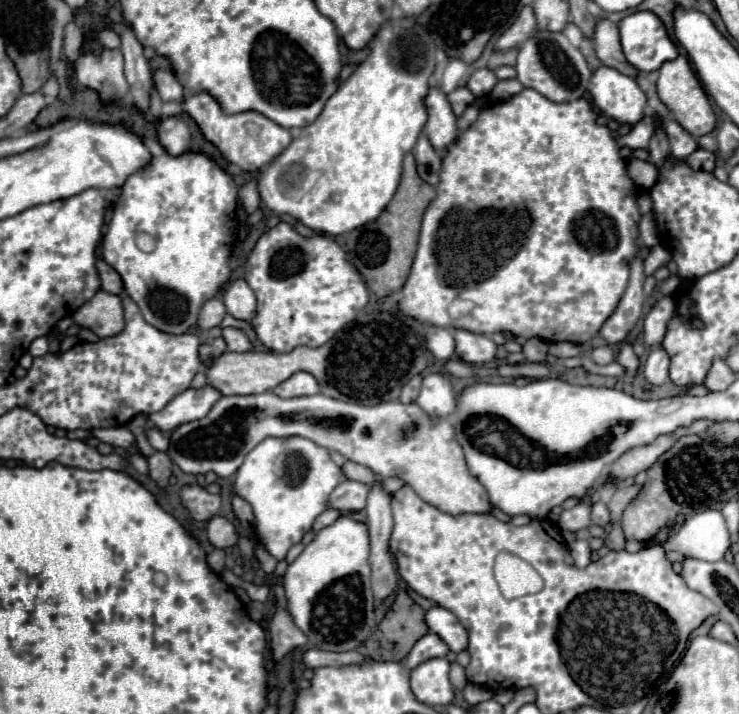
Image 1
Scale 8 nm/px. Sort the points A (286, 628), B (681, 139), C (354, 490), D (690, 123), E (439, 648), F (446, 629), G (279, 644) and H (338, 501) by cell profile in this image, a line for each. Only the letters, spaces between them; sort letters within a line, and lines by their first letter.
A G
B
C H
D
E
F

